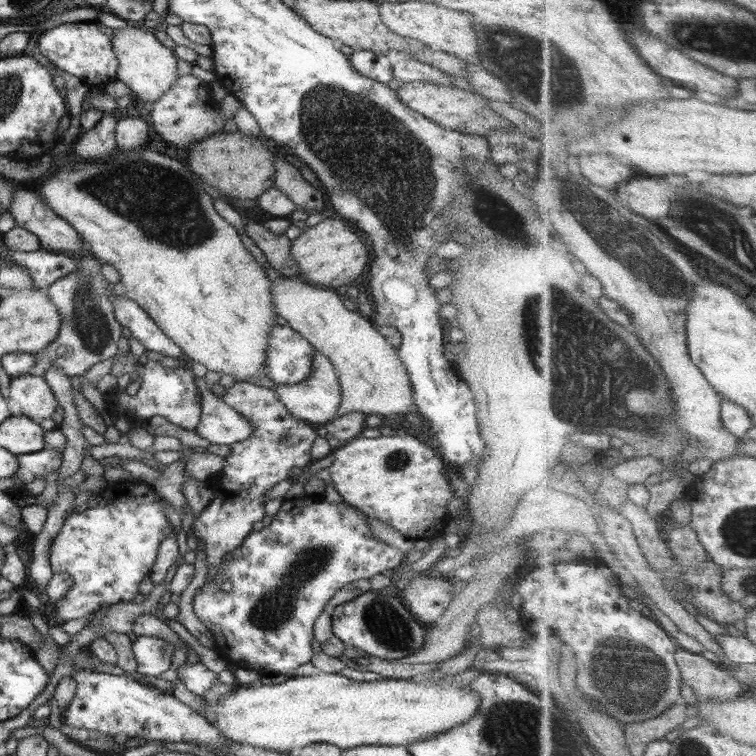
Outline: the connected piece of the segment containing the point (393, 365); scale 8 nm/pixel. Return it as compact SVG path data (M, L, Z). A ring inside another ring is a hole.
M281 275L277 282L272 283L270 293L272 293L274 310L278 316L286 320L286 326L293 328L303 338L306 338L318 353L330 359L332 366L337 370L342 398L334 420L342 418L350 412L362 412L366 416L376 414L382 418L388 417L388 415L397 417L403 416L404 413L410 413L412 426L422 432L423 442L428 447L437 450L431 429L418 412L418 406L413 397L412 383L404 363L398 358L397 349L386 342L386 338L380 334L378 326L370 318L362 316L358 311L348 310L335 289L322 290L322 288L310 285L297 277Z

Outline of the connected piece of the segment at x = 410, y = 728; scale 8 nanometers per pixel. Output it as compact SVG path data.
M317 672L311 676L292 676L279 684L256 687L238 684L217 704L206 702L203 717L236 744L278 753L302 750L305 746L320 742L338 746L342 750L364 745L407 746L408 743L440 735L440 732L465 723L476 712L480 699L481 696L469 685L456 687L448 683L440 685L440 681L415 683L396 678L355 681L340 673Z

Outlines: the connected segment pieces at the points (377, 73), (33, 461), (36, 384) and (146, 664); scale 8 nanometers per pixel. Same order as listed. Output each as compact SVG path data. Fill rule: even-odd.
M359 49L354 50L348 57L354 70L357 70L358 74L362 76L385 85L393 79L393 66L390 65L390 61L388 61L386 55L382 53Z
M45 448L37 453L17 455L18 468L13 472L11 478L16 482L9 490L15 499L24 493L26 484L30 484L36 478L41 478L45 474L50 474L58 470L62 464L62 456L54 449Z
M27 374L11 379L9 398L20 406L23 416L36 421L52 419L59 405L43 375Z
M137 636L132 643L132 652L137 662L137 672L159 676L170 670L175 646L157 636Z

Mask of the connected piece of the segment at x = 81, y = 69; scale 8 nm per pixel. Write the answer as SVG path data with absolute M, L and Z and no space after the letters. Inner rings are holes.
M69 22L46 29L41 33L38 46L41 53L56 68L60 68L92 87L104 87L117 80L119 62L112 42L112 26L100 22Z

